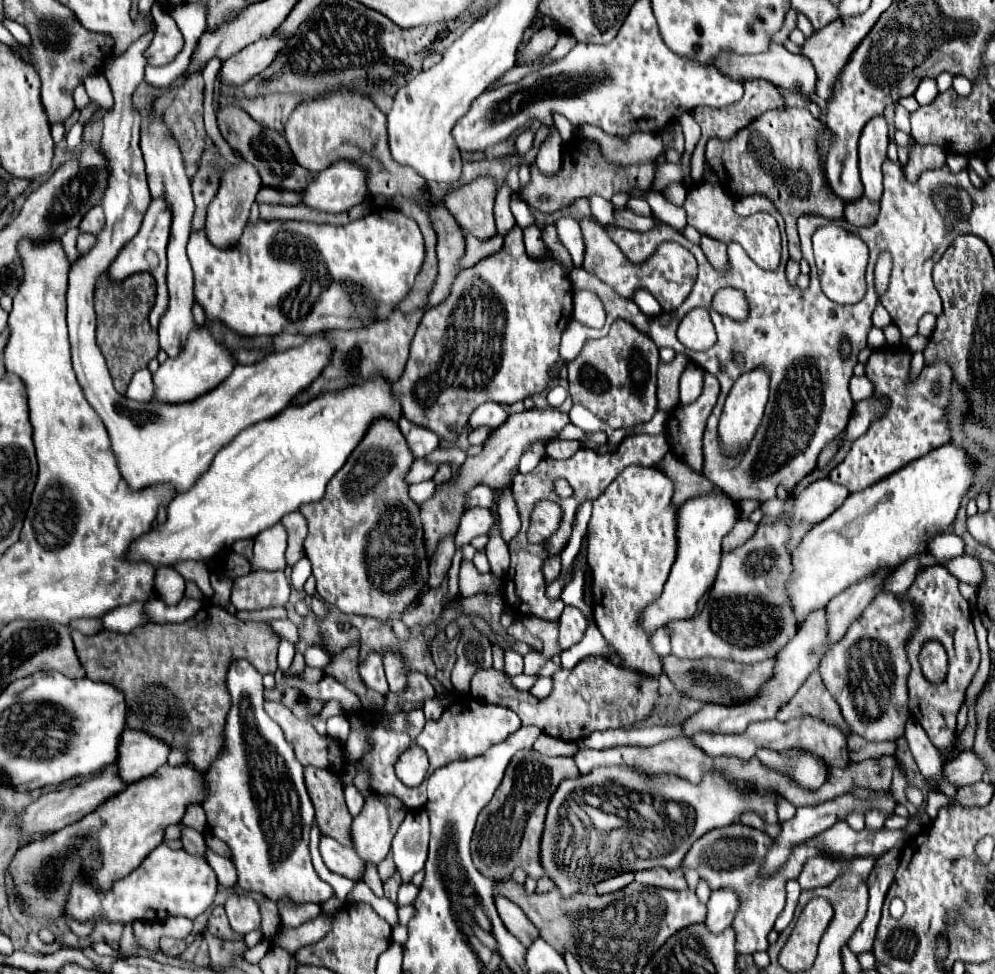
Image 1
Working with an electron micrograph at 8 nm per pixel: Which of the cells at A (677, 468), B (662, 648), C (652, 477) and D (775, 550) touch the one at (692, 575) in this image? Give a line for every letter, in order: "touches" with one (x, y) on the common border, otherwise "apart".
A: touches (698, 496)
B: touches (659, 627)
C: touches (666, 579)
D: touches (717, 570)

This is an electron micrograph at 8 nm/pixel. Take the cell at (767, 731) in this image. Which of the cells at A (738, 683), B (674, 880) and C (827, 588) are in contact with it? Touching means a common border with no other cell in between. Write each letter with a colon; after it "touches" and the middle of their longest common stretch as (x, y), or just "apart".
A: apart
B: apart
C: apart

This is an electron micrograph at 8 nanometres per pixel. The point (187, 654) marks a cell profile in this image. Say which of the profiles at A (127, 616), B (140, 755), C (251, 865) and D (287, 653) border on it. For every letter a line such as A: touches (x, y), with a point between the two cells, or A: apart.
A: touches (123, 633)
B: touches (153, 735)
C: touches (230, 703)
D: touches (277, 652)

